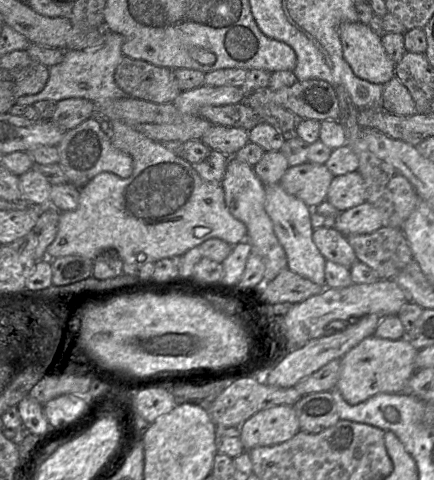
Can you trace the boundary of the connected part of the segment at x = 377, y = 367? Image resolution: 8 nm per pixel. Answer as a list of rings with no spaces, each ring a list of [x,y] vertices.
[[[369,336],[341,358],[336,388],[350,405],[357,405],[379,393],[401,393],[416,372],[418,350],[404,337],[398,340]]]

